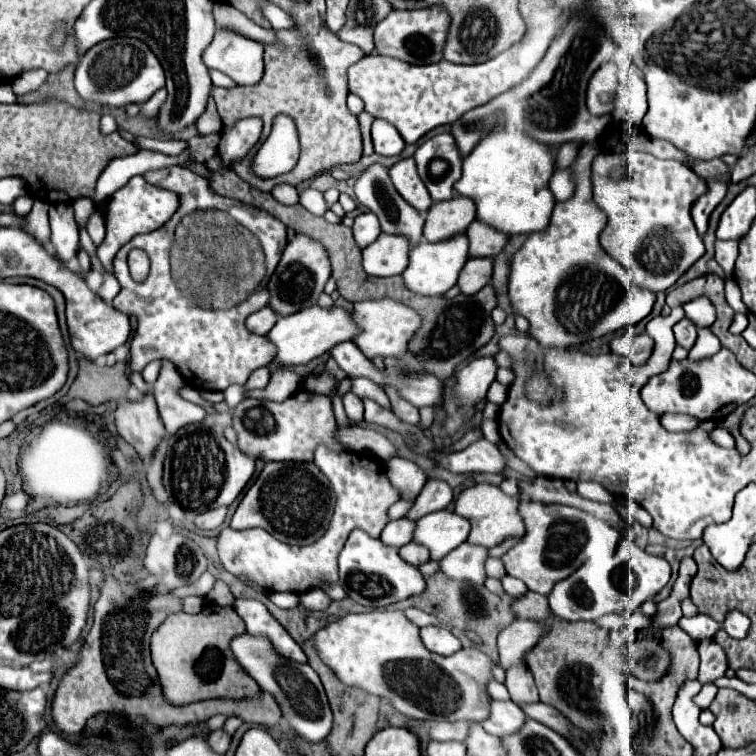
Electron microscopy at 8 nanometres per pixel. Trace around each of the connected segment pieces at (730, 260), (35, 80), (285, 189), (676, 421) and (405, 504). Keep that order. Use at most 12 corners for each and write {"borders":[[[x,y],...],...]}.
{"borders":[[[717,241],[715,259],[733,273],[739,241]],[[43,69],[13,79],[13,93],[37,91],[49,73]],[[285,183],[275,185],[271,195],[283,205],[299,201],[298,190]],[[663,415],[661,425],[667,431],[689,431],[697,419],[689,415]],[[397,501],[387,513],[389,519],[401,519],[413,501]]]}

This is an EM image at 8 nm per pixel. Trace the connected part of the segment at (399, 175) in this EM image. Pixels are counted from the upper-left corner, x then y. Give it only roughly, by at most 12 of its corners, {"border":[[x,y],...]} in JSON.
{"border":[[413,159],[389,169],[397,193],[419,213],[431,197],[417,175]]}

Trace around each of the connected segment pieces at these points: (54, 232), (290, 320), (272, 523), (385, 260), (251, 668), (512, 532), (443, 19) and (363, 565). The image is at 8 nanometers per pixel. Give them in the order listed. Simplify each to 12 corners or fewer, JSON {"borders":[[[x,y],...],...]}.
{"borders":[[[69,203],[49,209],[51,243],[63,261],[77,257],[79,225]],[[319,305],[281,317],[265,337],[295,367],[359,333],[351,313]],[[265,463],[229,527],[287,545],[325,533],[335,495],[313,463]],[[381,233],[363,249],[371,277],[399,275],[407,267],[409,243]],[[267,637],[231,641],[239,665],[275,697],[299,737],[317,743],[333,715],[319,675]],[[477,483],[455,499],[471,521],[467,543],[487,549],[519,539],[519,501]],[[443,7],[391,11],[375,27],[379,55],[441,61]],[[355,529],[339,585],[365,607],[423,593],[419,569]]]}

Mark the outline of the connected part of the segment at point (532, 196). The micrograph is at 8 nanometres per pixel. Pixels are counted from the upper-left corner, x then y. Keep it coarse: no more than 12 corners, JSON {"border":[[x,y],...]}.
{"border":[[497,129],[463,159],[455,191],[475,219],[543,231],[555,199],[547,145]]}

